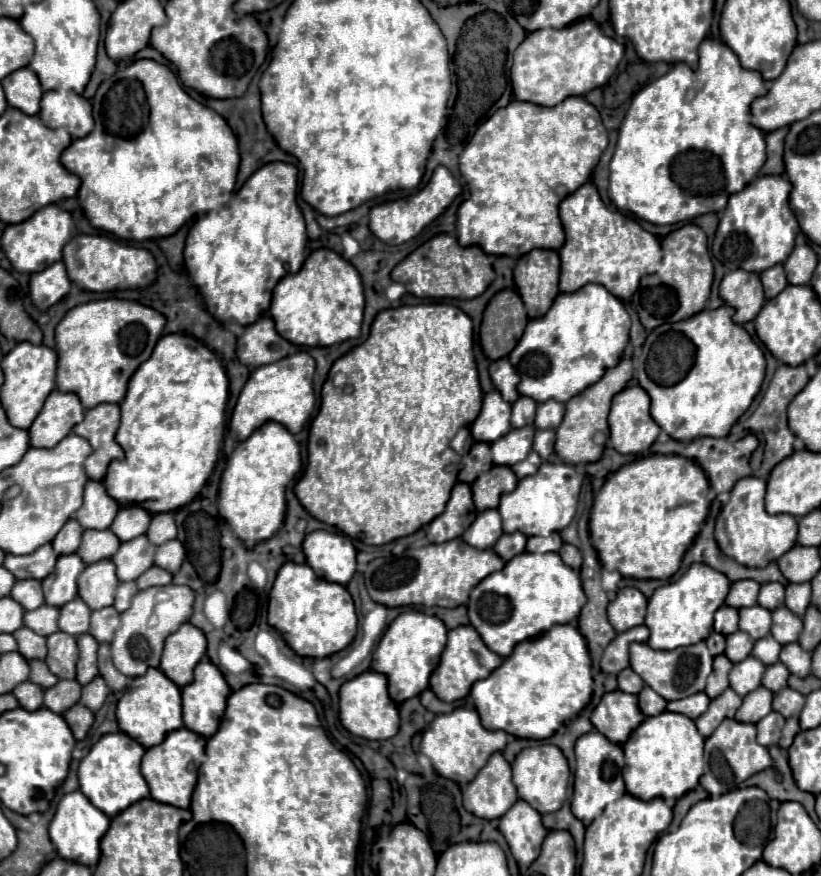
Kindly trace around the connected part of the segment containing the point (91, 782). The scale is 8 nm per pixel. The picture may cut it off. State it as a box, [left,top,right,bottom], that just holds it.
[78,732,150,816]

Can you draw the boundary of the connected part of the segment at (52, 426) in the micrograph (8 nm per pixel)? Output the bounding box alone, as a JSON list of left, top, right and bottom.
[28,390,84,448]

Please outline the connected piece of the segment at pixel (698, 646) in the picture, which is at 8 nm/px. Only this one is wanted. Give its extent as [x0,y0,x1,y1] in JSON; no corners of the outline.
[630,642,712,700]

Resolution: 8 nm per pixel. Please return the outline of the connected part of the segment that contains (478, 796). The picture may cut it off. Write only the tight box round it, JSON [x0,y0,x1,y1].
[464,752,518,820]

